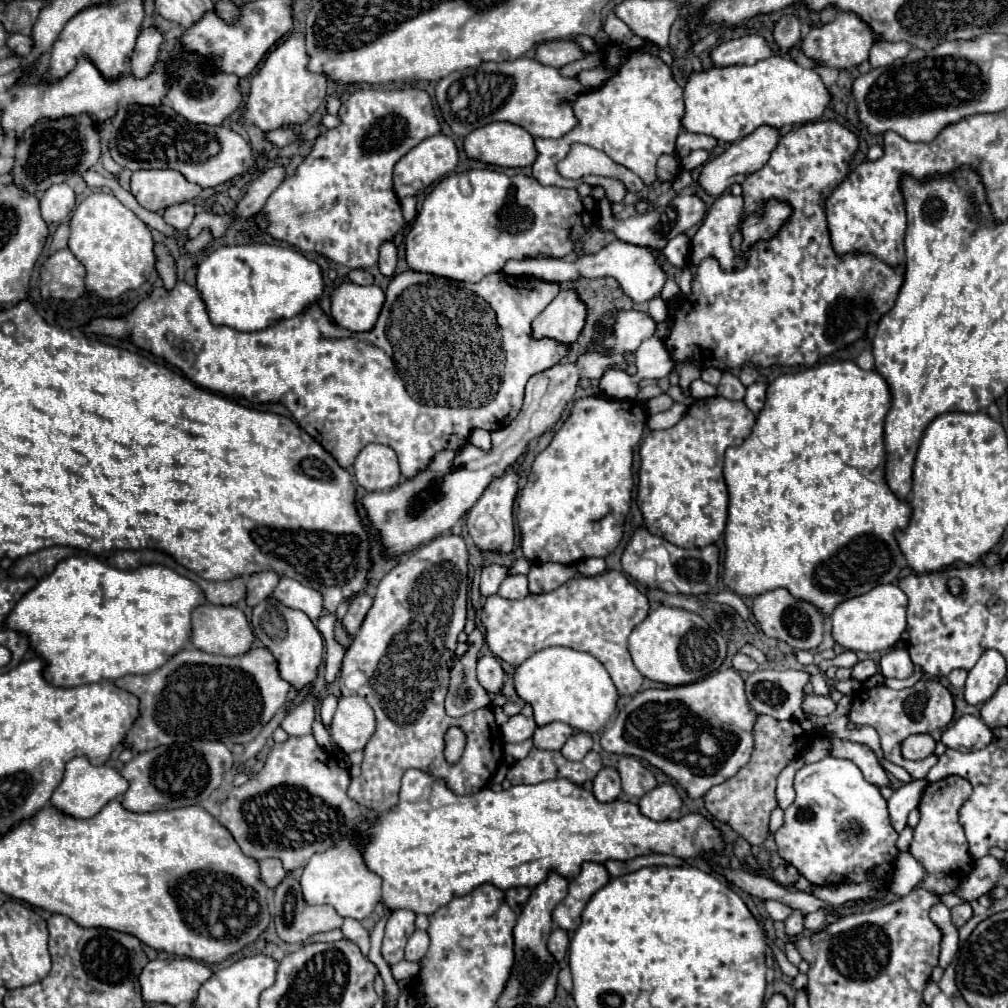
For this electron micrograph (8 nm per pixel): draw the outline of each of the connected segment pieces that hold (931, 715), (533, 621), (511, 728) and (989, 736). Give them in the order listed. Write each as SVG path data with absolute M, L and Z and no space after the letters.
M932 678L918 680L912 688L904 690L892 690L888 686L874 686L874 688L862 686L852 696L852 708L848 716L854 724L868 724L876 728L876 732L880 734L880 746L884 750L884 758L888 762L906 768L906 772L914 780L924 780L928 770L936 764L936 760L918 760L918 762L906 760L902 756L902 742L912 734L946 728L954 718L954 702L950 690Z
M612 570L608 574L604 572L594 578L576 576L552 592L530 593L522 600L506 600L506 598L494 594L494 596L486 598L484 614L486 616L482 616L482 626L486 628L488 648L492 650L494 656L498 656L500 660L504 660L512 666L518 666L520 662L524 662L528 656L532 656L534 652L538 652L542 648L568 646L574 650L588 652L596 660L600 660L604 664L604 668L608 670L608 674L618 690L618 696L634 696L642 686L644 678L634 668L630 652L628 652L628 636L630 636L630 630L634 630L648 616L648 598L642 592L638 592L638 588L620 572Z
M516 714L516 716L512 716L512 718L500 728L503 740L505 740L505 738L521 738L522 740L526 740L532 737L536 729L536 722L533 718L526 718L526 716L522 716L522 714Z
M966 714L948 726L942 734L942 742L954 750L982 750L994 740L992 730L982 718Z

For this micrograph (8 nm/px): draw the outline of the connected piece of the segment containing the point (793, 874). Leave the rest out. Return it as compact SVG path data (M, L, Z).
M782 864L782 866L778 866L774 870L774 880L780 882L780 884L784 884L784 886L792 886L798 878L800 878L800 874L798 874L798 870L794 866Z

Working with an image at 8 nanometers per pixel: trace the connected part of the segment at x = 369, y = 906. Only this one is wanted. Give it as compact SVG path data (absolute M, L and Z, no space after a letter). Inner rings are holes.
M358 832L342 836L342 840L338 840L334 848L326 848L326 852L316 852L308 860L300 884L308 904L330 904L344 918L350 916L364 920L382 900L382 880L378 880L378 876L362 864L362 852L358 852Z

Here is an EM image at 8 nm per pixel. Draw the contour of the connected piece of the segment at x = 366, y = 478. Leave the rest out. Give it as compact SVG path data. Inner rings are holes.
M384 444L364 446L354 462L354 478L368 492L398 486L400 466L396 452Z

